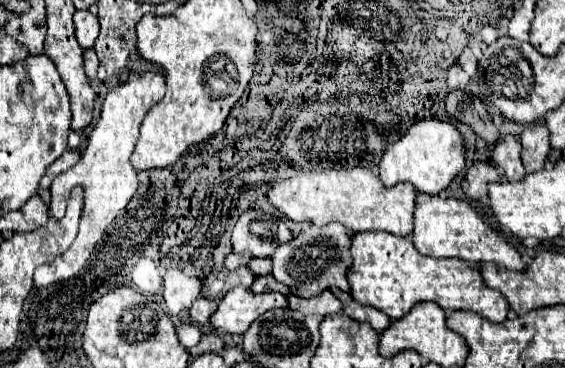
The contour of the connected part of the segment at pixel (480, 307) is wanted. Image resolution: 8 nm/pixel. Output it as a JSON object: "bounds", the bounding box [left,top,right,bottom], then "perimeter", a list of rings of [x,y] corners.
{"bounds":[349,232,509,322],"perimeter":[[[361,232],[353,236],[351,244],[353,266],[349,272],[351,296],[363,304],[385,312],[391,320],[399,320],[411,312],[419,302],[435,302],[447,312],[471,310],[491,322],[503,322],[509,304],[495,288],[485,286],[481,272],[463,260],[439,260],[423,256],[413,246],[411,238],[391,236],[387,232]]]}

